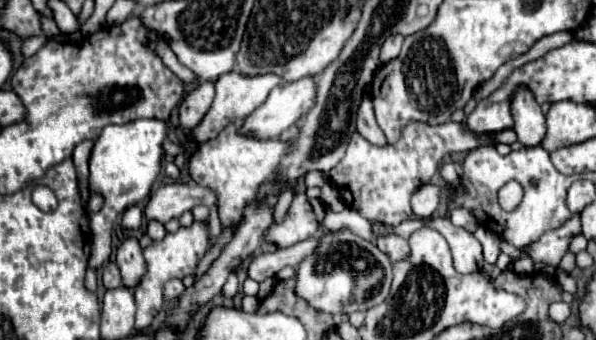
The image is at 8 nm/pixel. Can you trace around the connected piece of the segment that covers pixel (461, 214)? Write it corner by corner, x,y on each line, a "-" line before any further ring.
455,207
451,211
451,219
453,219
453,223
459,223
459,227
465,227
471,233
479,227
477,219
473,217
473,213
469,213
469,209
465,209
465,207

